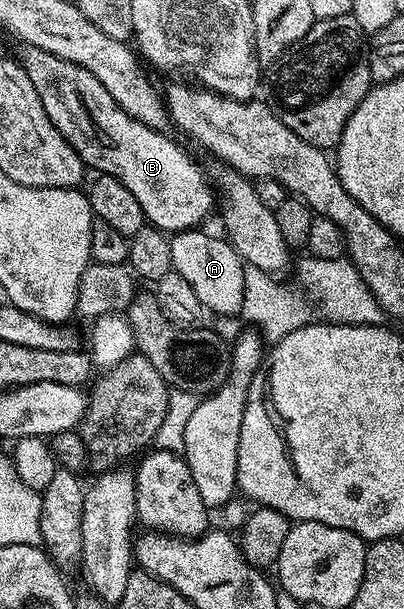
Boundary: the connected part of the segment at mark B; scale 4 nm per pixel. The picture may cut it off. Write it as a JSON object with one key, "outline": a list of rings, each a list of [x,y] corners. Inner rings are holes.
{"outline":[[[27,46],[20,50],[18,63],[30,78],[34,90],[38,90],[46,118],[50,118],[58,134],[70,142],[84,165],[91,171],[93,168],[93,173],[118,178],[118,182],[134,194],[151,227],[175,234],[203,225],[200,223],[212,212],[212,192],[199,162],[182,145],[164,136],[168,134],[161,129],[130,118],[90,70],[46,50]]]}

